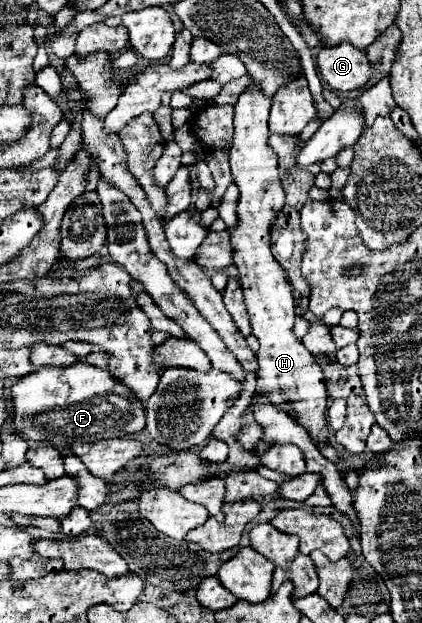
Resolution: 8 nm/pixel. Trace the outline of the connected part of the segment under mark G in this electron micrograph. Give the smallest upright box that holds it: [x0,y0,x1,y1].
[317,42,371,90]

